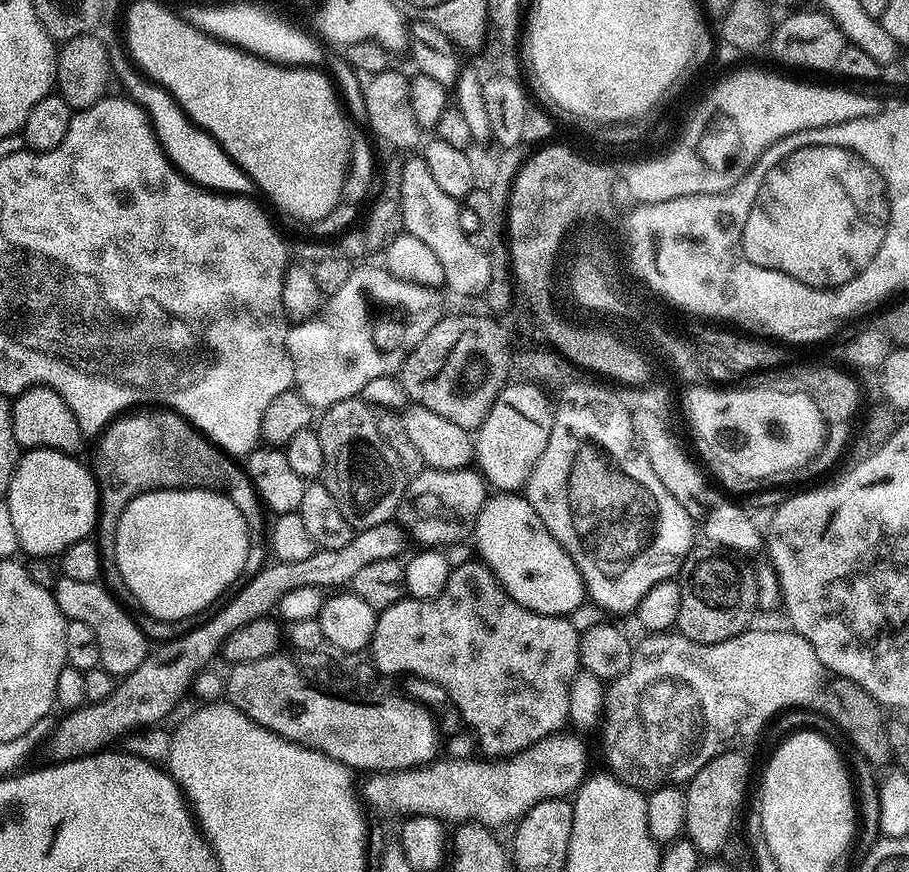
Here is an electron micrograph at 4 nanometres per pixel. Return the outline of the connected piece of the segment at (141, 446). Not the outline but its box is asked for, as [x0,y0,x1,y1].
[94,406,266,598]

